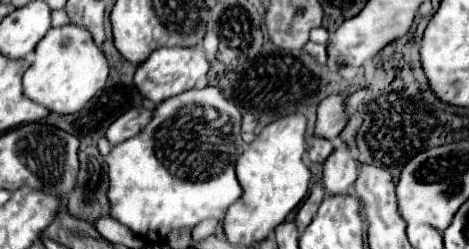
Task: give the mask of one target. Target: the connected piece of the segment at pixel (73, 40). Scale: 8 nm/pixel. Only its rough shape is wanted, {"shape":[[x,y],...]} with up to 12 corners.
{"shape":[[47,31],[23,93],[69,115],[105,87],[91,33]]}

